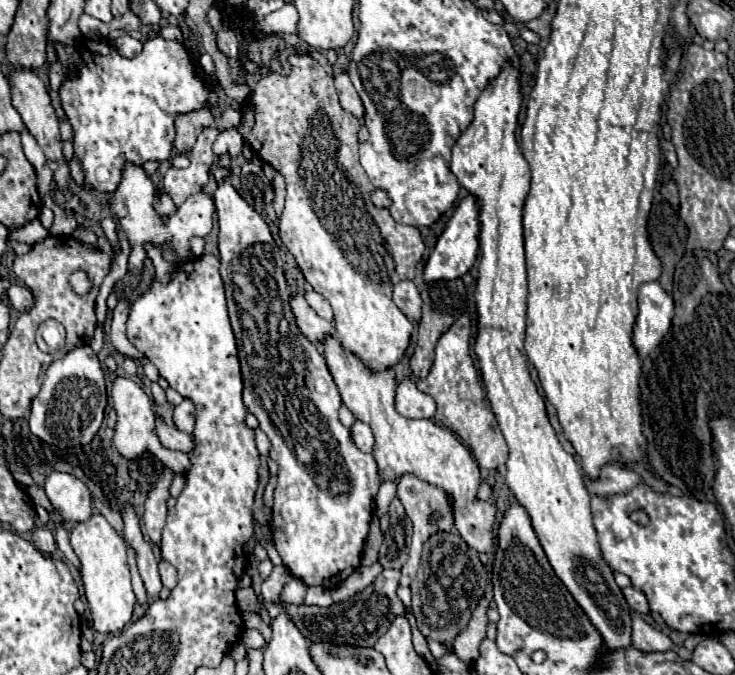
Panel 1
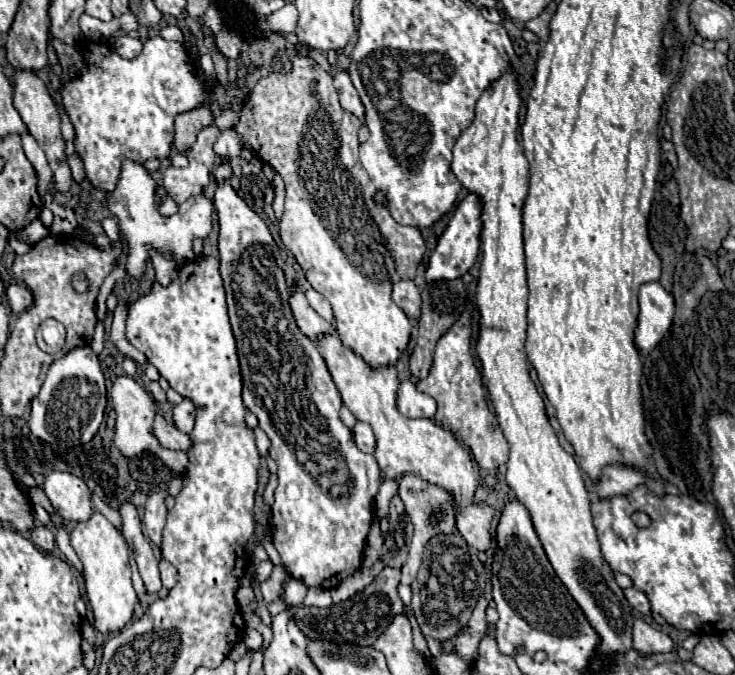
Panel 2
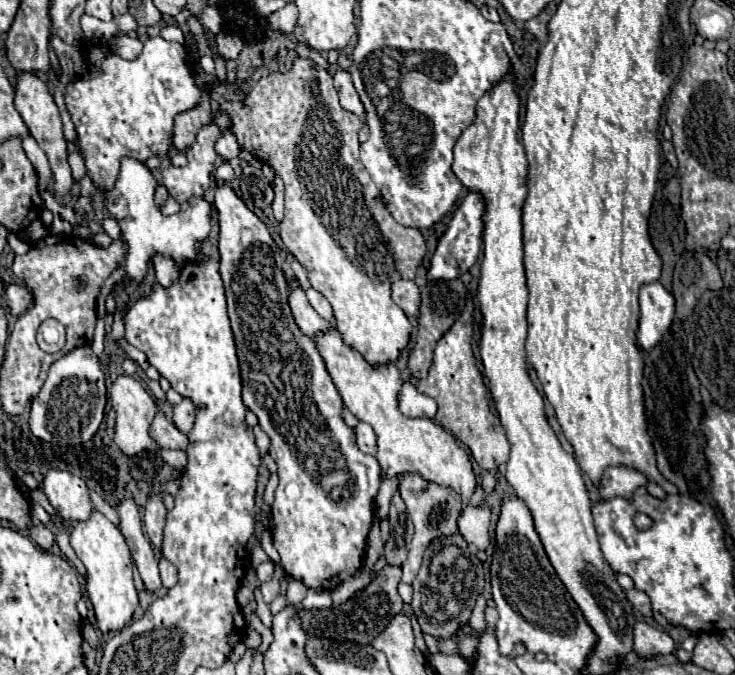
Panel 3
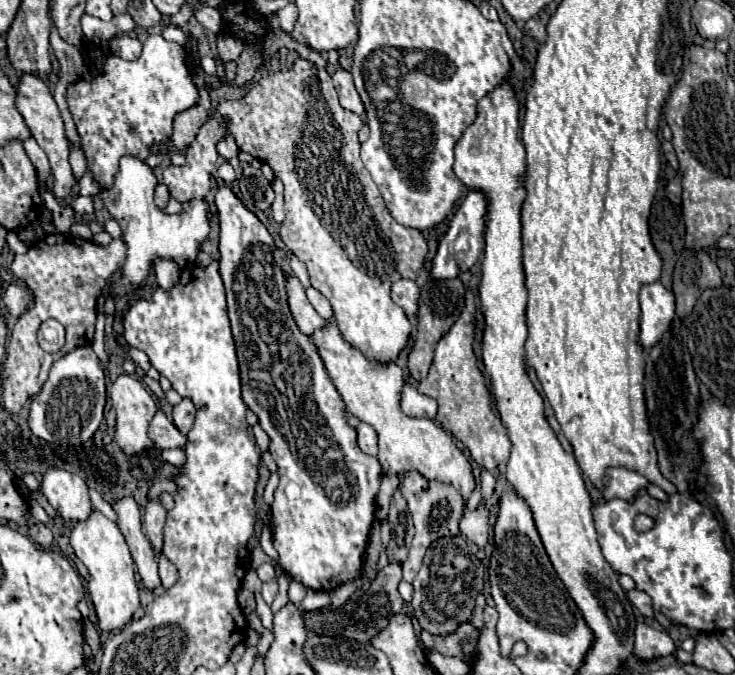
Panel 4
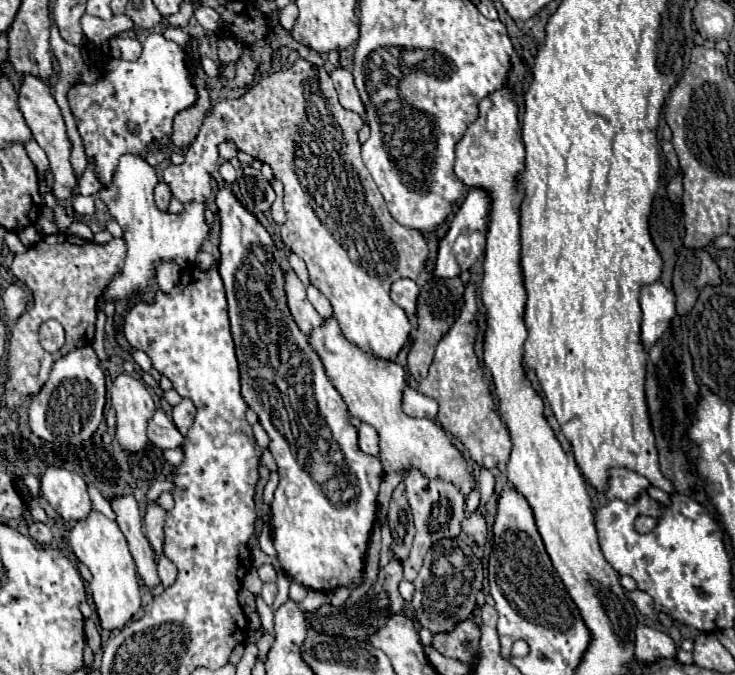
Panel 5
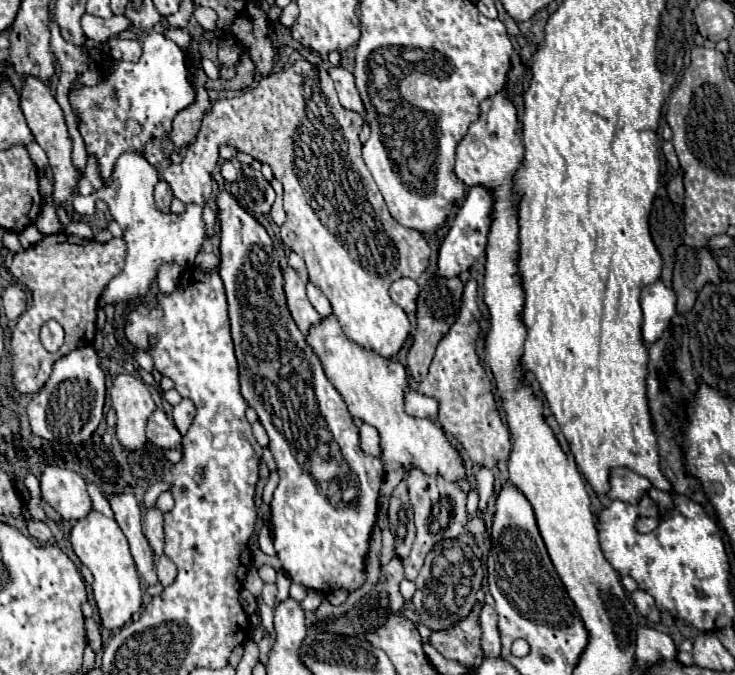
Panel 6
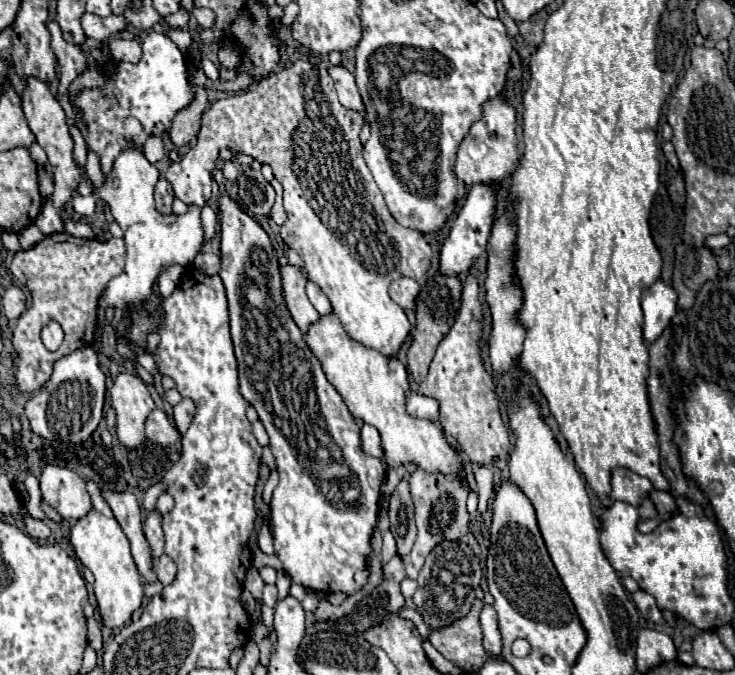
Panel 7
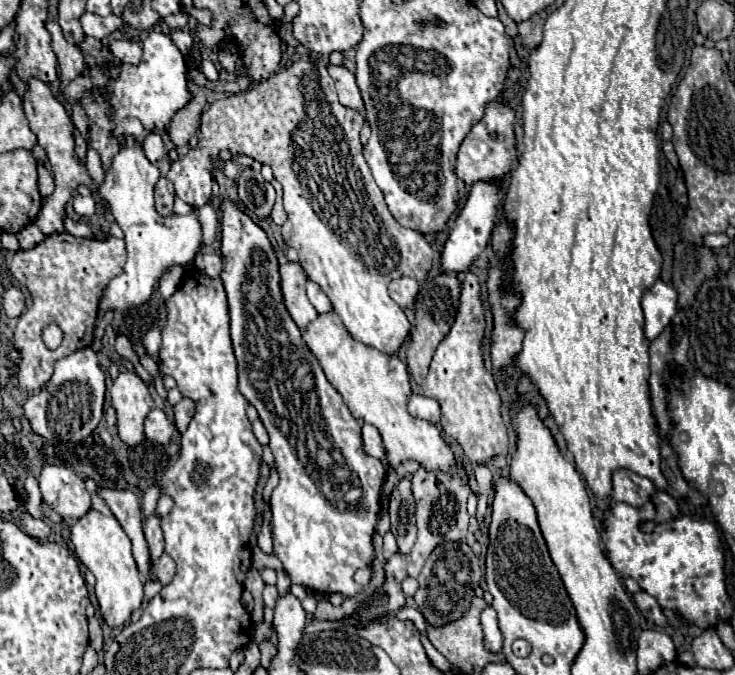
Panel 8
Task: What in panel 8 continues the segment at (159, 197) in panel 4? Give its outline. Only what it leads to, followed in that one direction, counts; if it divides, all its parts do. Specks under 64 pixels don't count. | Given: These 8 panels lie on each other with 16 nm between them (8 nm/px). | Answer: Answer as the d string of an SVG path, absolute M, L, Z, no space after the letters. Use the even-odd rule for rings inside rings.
M162 174L160 180L156 182L154 188L154 198L156 198L156 212L160 216L172 216L174 214L174 198L176 198L176 190L174 184Z

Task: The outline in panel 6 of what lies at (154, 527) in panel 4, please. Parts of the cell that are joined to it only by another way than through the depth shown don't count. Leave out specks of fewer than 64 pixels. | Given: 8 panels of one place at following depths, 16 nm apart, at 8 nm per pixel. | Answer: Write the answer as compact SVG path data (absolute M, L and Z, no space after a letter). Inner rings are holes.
M152 508L146 512L144 518L144 534L150 542L150 548L154 552L154 558L162 556L162 548L164 548L164 532L162 532L162 518L164 514L158 508Z

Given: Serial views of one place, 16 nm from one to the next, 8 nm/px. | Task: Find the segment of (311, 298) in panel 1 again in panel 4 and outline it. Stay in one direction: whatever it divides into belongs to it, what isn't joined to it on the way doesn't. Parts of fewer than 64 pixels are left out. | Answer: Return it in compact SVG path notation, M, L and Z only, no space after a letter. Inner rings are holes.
M308 288L306 290L308 292L308 300L310 300L310 304L314 306L314 310L324 318L324 320L330 320L332 318L332 306L330 306L330 302L316 290L316 288Z

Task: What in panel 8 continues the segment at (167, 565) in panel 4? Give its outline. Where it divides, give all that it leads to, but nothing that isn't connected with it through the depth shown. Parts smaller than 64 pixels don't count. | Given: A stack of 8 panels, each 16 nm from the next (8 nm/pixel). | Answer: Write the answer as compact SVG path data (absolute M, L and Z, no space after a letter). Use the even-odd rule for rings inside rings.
M162 554L160 560L154 564L152 572L154 572L156 580L166 586L166 584L172 582L172 578L174 578L174 574L176 574L176 564L174 564L174 560L172 560L168 554Z

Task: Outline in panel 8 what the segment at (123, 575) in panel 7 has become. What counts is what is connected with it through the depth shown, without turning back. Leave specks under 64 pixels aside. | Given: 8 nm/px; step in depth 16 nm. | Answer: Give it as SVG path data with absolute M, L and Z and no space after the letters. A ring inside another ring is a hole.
M88 510L72 526L72 544L78 560L96 576L96 596L104 622L108 626L122 626L130 618L130 614L140 608L144 598L144 584L132 558L130 538L114 516L104 516L98 510Z

